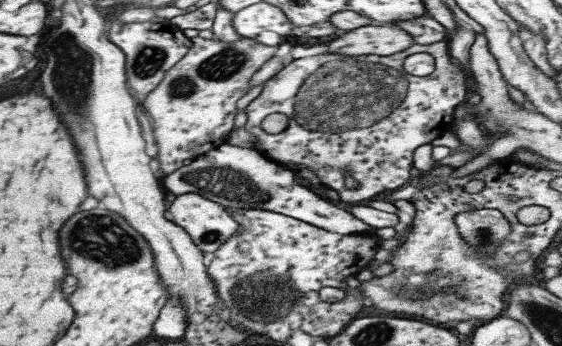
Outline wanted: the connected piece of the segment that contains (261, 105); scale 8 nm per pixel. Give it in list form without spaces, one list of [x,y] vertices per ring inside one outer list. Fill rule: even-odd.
[[[446,39],[429,45],[411,44],[407,49],[399,53],[388,56],[376,56],[374,58],[359,58],[357,56],[343,57],[339,53],[331,55],[331,53],[324,53],[321,49],[315,49],[311,55],[295,58],[295,60],[283,66],[283,69],[279,70],[263,83],[263,88],[259,92],[259,95],[250,101],[244,109],[246,121],[242,127],[247,133],[251,133],[255,139],[259,139],[259,147],[261,147],[259,152],[263,153],[269,160],[276,163],[283,163],[283,166],[291,163],[291,165],[305,165],[305,167],[309,167],[311,173],[319,177],[319,182],[323,186],[337,192],[338,199],[348,204],[354,204],[357,201],[369,200],[374,195],[377,195],[377,193],[381,193],[381,191],[394,191],[398,187],[401,187],[401,185],[411,182],[412,179],[409,174],[409,169],[412,167],[411,157],[413,150],[423,145],[423,143],[430,143],[432,139],[439,137],[439,135],[450,129],[455,112],[454,109],[457,107],[457,104],[463,103],[468,93],[467,73],[461,70],[458,64],[451,59],[448,54]],[[417,52],[429,53],[434,59],[434,71],[429,73],[429,75],[425,75],[425,77],[415,77],[401,69],[403,59]],[[269,113],[283,113],[283,115],[286,115],[287,124],[281,132],[268,134],[261,129],[261,120],[266,115],[269,115]],[[343,173],[347,173],[349,177],[352,177],[356,181],[357,187],[351,189],[344,187]]]

